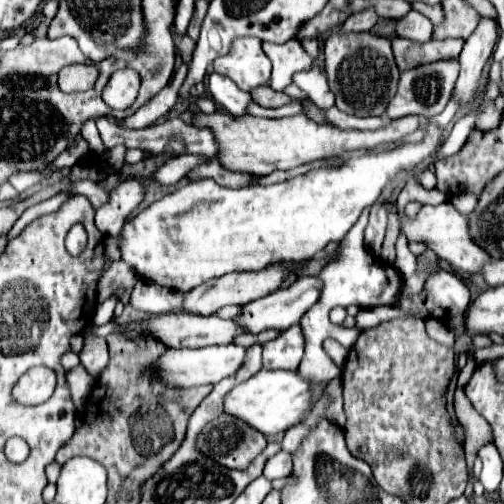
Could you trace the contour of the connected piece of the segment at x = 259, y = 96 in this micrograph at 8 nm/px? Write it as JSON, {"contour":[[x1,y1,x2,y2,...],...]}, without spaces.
{"contour":[[263,85,263,87,255,87,253,91,249,91,251,97,261,105,261,107,283,107,287,103,291,103,293,99,285,93,277,93,273,91,269,85]]}

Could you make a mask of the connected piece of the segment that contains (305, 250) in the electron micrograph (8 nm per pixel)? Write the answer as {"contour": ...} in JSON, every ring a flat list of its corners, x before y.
{"contour":[[431,125,421,143,405,143,393,151,351,155,341,169,315,169,307,175,277,183,271,187,241,187,227,189,213,179,191,181,163,199,151,203,139,215,127,219,123,227,121,257,131,265,141,279,153,281,175,291,189,291,213,277,223,277,233,271,259,271,277,261,305,261,323,251,329,243,339,243,355,225,361,211,373,205,385,185,395,179,401,169,419,165,441,143,441,129]]}

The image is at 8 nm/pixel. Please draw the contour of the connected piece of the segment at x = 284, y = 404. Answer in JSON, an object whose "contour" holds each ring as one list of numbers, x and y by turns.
{"contour":[[261,369,245,383,235,385,223,397,223,413,245,421,251,429,263,433,265,437,287,431,297,425,311,409,311,385,297,375,297,371,269,371]]}

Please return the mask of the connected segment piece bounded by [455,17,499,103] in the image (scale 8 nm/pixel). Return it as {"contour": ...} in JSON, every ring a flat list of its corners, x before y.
{"contour":[[481,17,477,29,471,33,471,37,465,41,465,47,459,55,459,65,461,73,457,79,455,95,461,103,469,101,477,91,481,83,481,73,487,63,487,59,493,53,493,47,499,39,499,25,497,19,491,17]]}

